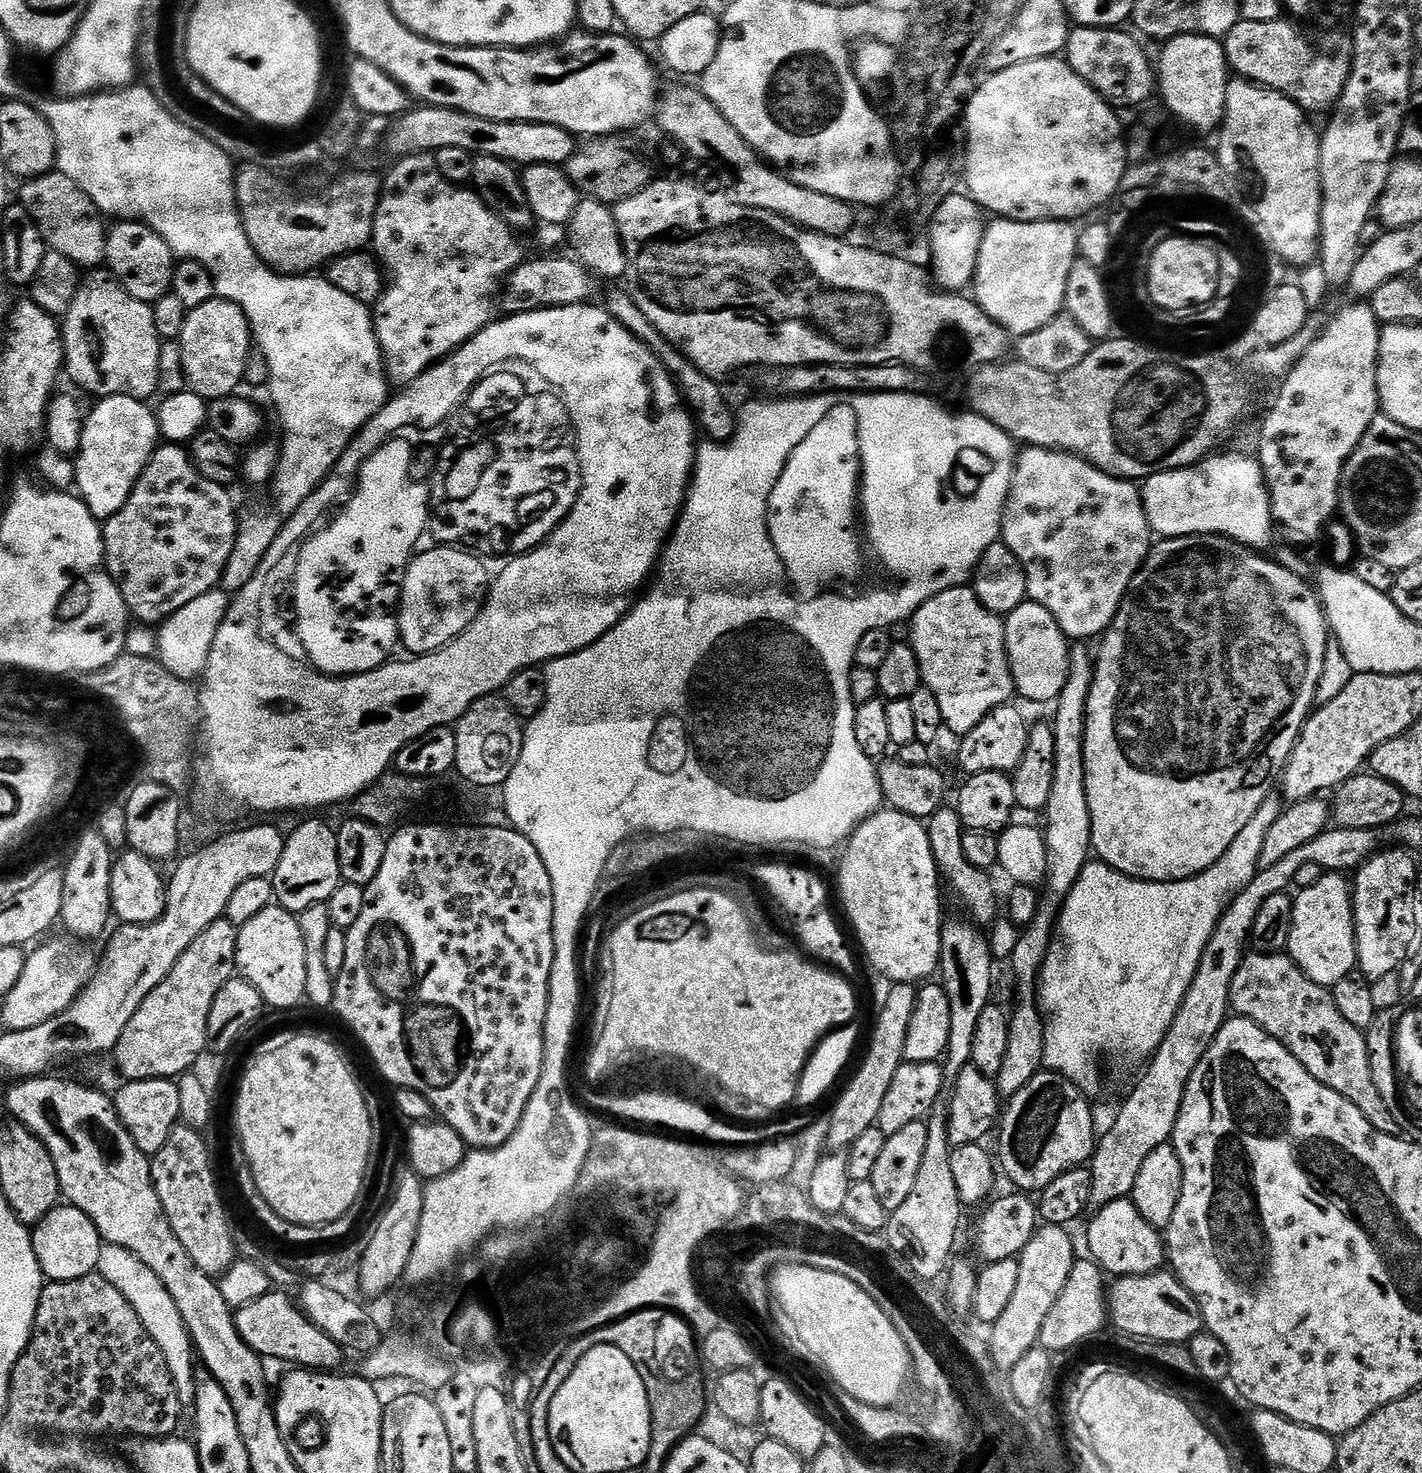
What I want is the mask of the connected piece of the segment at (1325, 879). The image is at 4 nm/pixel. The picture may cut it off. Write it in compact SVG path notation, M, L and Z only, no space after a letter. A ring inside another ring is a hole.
M1329 872L1309 888L1295 893L1287 955L1308 979L1331 989L1342 978L1353 975L1356 963L1356 931L1352 913L1352 886L1347 875Z

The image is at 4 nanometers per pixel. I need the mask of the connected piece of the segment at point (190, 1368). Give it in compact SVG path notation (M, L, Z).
M113 1244L101 1245L96 1272L97 1275L106 1278L133 1306L135 1313L138 1314L142 1324L146 1327L147 1333L154 1339L154 1342L158 1343L158 1348L162 1351L166 1366L170 1370L171 1377L174 1378L181 1407L191 1407L195 1400L195 1349L192 1338L182 1322L181 1314L178 1313L177 1306L169 1291L162 1285L157 1275L132 1252Z

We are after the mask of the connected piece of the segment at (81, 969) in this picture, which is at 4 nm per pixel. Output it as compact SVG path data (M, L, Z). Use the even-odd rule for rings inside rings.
M79 938L52 940L33 947L27 953L26 970L18 978L18 986L3 997L5 1027L9 1032L30 1030L42 1026L50 1018L62 1014L77 1000L80 992L91 982L98 967L98 956L91 952L89 945ZM36 948L36 949L35 949Z

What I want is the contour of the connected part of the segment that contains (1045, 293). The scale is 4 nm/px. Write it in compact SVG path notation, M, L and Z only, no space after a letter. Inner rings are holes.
M993 219L987 225L981 250L977 256L974 279L976 303L995 324L999 324L1005 332L1015 334L1017 337L1038 330L1038 326L1046 326L1050 318L1061 315L1065 311L1066 282L1070 277L1071 267L1078 259L1077 235L1077 229L1071 223L1062 220L1026 222L1025 220Z

